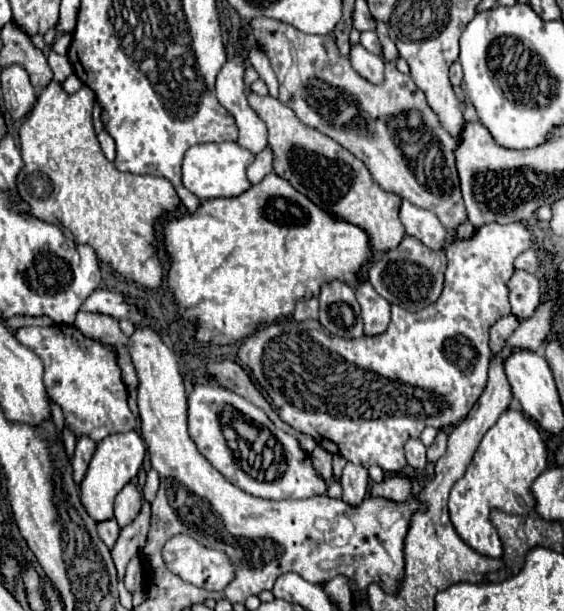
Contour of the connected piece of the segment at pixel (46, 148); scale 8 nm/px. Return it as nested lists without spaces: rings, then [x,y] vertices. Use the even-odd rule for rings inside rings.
[[[51,80],[49,86],[41,90],[31,114],[19,128],[25,166],[17,174],[17,192],[29,204],[29,212],[33,216],[69,230],[77,244],[91,246],[103,262],[111,264],[125,278],[131,278],[147,288],[159,288],[163,274],[155,252],[153,224],[161,214],[173,212],[179,206],[177,192],[167,178],[119,172],[115,164],[111,164],[105,158],[97,134],[93,130],[93,102],[95,94],[87,86],[81,86],[81,90],[77,90],[75,94],[67,94],[61,82]]]

